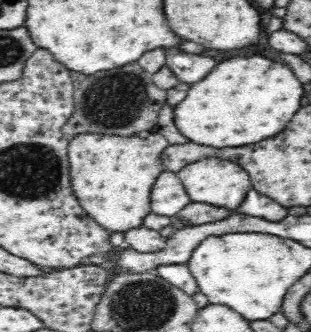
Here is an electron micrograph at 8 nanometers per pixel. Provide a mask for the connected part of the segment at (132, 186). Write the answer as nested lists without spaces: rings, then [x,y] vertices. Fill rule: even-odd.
[[[153,131],[147,139],[137,136],[130,138],[118,135],[103,135],[85,133],[77,135],[70,140],[68,146],[68,182],[71,194],[75,196],[79,207],[85,215],[89,215],[110,235],[119,233],[123,235],[131,229],[143,227],[147,215],[152,212],[150,194],[155,178],[162,172],[158,155],[159,152],[169,145],[167,139],[157,131]]]

